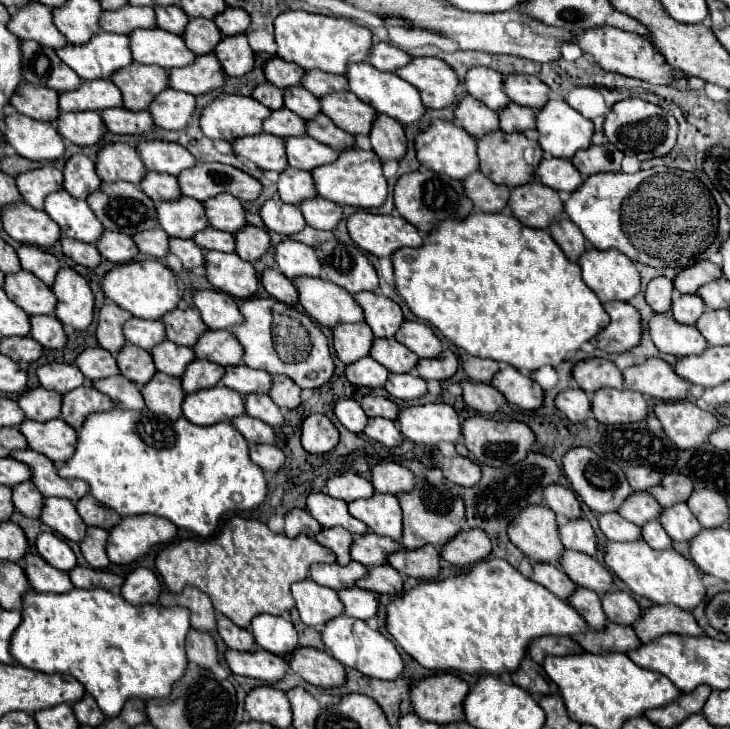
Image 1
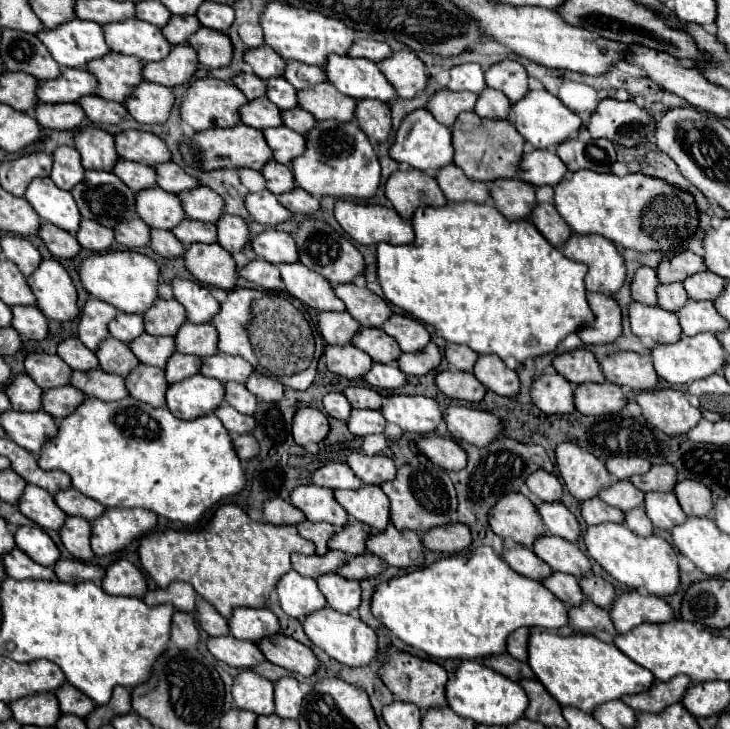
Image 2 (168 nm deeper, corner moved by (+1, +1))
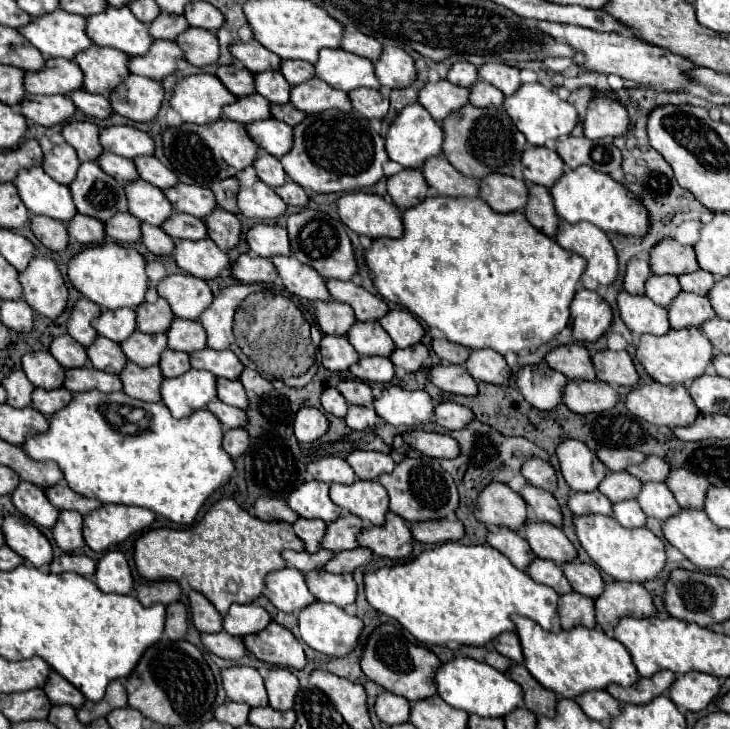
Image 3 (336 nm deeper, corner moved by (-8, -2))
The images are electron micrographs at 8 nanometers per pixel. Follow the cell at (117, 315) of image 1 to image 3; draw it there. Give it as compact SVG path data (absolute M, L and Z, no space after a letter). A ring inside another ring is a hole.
M79 298L75 302L75 306L73 306L73 310L71 310L69 320L67 320L67 332L69 332L69 336L73 340L77 340L79 344L89 346L95 340L95 336L97 336L97 332L91 326L91 320L95 316L99 316L99 312L101 310L99 310L97 304L93 304L91 300Z

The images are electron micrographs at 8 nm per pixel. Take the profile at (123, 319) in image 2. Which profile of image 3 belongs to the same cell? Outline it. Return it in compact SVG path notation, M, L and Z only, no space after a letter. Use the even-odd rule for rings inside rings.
M119 308L119 310L101 310L101 314L93 320L93 328L97 334L113 340L123 342L135 332L135 312L131 308Z

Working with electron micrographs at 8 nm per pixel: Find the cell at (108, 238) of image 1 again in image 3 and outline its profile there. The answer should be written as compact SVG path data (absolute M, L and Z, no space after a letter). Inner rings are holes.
M73 216L71 222L65 224L71 238L75 238L81 244L99 244L105 238L103 222L91 218L91 216Z

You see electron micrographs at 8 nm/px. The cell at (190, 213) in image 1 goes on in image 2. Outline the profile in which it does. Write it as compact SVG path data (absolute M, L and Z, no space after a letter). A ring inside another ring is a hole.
M154 187L138 191L136 195L136 211L140 219L154 229L172 231L180 221L186 219L184 207L180 205L180 197Z

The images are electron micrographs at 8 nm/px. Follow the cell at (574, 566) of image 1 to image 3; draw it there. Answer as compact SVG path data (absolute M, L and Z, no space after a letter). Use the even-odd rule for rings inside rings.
M527 520L523 526L523 536L529 542L531 550L535 552L535 556L539 558L553 560L555 564L563 564L577 558L573 544L567 540L563 530L553 524Z

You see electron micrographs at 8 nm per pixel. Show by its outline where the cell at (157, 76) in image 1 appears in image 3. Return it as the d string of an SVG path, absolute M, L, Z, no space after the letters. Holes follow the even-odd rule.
M87 48L85 52L81 52L81 56L77 56L75 62L83 72L83 88L93 94L107 96L117 84L121 84L129 76L129 56L115 48Z

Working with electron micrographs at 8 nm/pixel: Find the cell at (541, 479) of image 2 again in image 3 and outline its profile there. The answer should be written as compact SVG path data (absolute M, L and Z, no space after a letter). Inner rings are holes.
M541 458L525 460L521 474L527 478L527 482L531 482L533 486L543 488L547 492L553 492L557 488L557 476L555 476L553 466Z

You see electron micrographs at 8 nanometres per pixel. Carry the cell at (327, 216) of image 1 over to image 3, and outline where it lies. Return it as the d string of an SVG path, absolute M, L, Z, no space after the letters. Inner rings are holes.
M287 180L283 186L275 188L275 192L277 192L277 194L283 198L283 202L289 204L289 206L297 206L297 208L305 208L305 206L307 206L307 200L309 200L307 192L305 192L299 184L293 184L291 180Z

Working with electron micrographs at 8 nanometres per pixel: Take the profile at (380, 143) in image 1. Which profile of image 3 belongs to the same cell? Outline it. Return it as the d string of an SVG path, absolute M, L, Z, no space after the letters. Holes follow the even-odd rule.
M355 88L349 92L349 100L353 108L365 116L367 120L383 120L389 108L389 96L385 90L373 90L373 88Z

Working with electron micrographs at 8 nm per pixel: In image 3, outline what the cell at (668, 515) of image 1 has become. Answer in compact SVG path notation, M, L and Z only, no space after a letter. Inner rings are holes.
M649 482L641 486L641 492L637 496L637 502L641 506L641 510L657 520L667 520L669 516L677 514L681 508L677 506L671 490L665 484L659 482Z

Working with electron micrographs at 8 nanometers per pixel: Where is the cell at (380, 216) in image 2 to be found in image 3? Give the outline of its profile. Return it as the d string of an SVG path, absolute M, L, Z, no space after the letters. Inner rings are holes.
M365 192L343 194L337 200L337 212L341 222L359 236L399 238L403 234L401 212L383 196Z

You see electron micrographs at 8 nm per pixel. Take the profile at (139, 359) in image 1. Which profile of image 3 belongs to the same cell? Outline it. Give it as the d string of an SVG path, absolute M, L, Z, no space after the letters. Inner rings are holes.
M97 336L93 344L87 348L87 358L93 364L93 368L119 374L127 362L125 354L121 352L121 346L113 340L107 340L105 336Z

